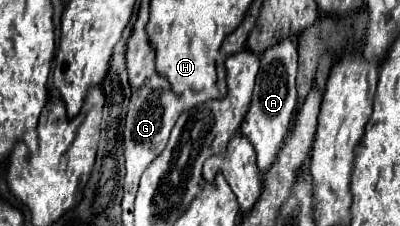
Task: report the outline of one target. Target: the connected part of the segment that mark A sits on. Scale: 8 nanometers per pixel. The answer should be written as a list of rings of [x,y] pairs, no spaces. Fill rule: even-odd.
[[[285,39],[279,45],[269,47],[261,55],[261,69],[253,91],[253,103],[249,107],[249,115],[245,115],[245,123],[241,125],[243,137],[247,137],[257,151],[257,167],[261,175],[265,175],[269,167],[275,163],[277,153],[283,147],[283,139],[289,133],[297,107],[295,77],[297,77],[297,47],[293,41]]]

